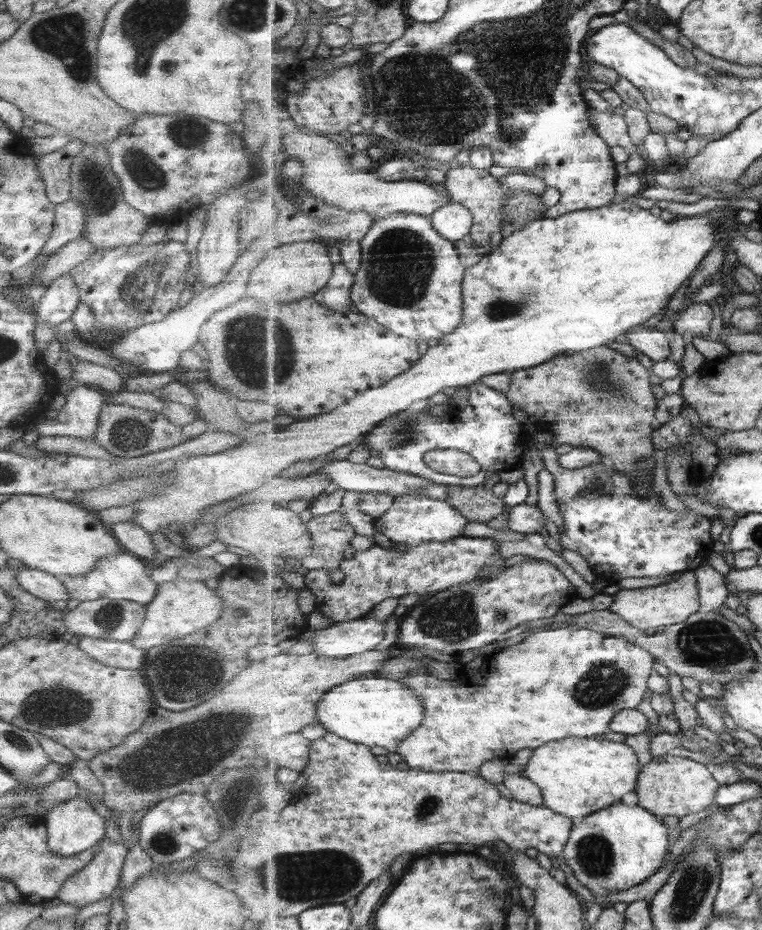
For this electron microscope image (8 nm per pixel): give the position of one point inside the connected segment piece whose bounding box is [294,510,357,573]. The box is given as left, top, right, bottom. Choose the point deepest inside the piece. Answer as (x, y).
(332, 533)

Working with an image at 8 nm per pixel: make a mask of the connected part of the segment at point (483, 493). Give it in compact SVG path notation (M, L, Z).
M477 487L450 488L447 502L459 509L470 521L487 522L505 512L505 502L492 489Z

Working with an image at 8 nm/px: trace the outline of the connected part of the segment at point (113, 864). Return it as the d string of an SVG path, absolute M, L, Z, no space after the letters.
M103 837L91 861L66 878L54 898L79 909L111 894L120 879L127 851L123 843L116 844Z

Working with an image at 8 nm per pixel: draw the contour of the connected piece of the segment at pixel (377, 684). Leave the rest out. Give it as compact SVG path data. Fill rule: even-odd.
M378 675L361 677L330 690L318 704L318 721L329 733L367 746L381 746L398 752L405 738L409 738L425 718L425 706L411 688L397 680Z

